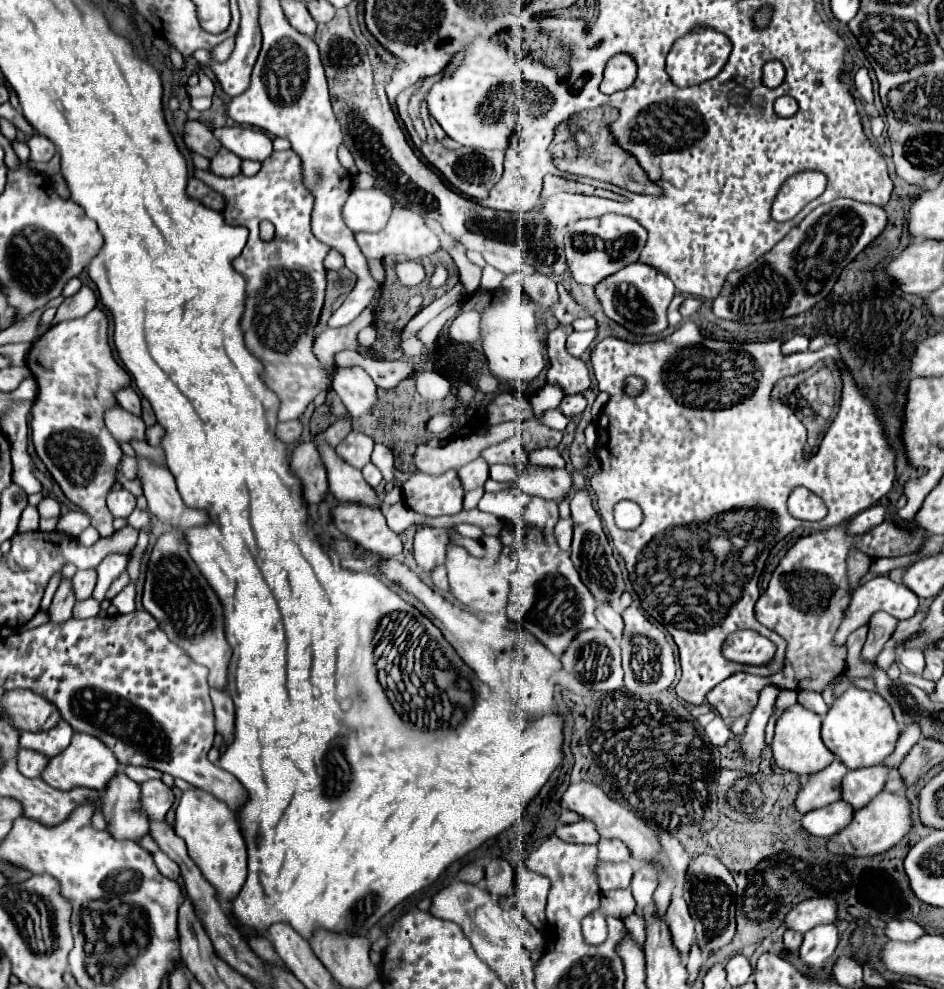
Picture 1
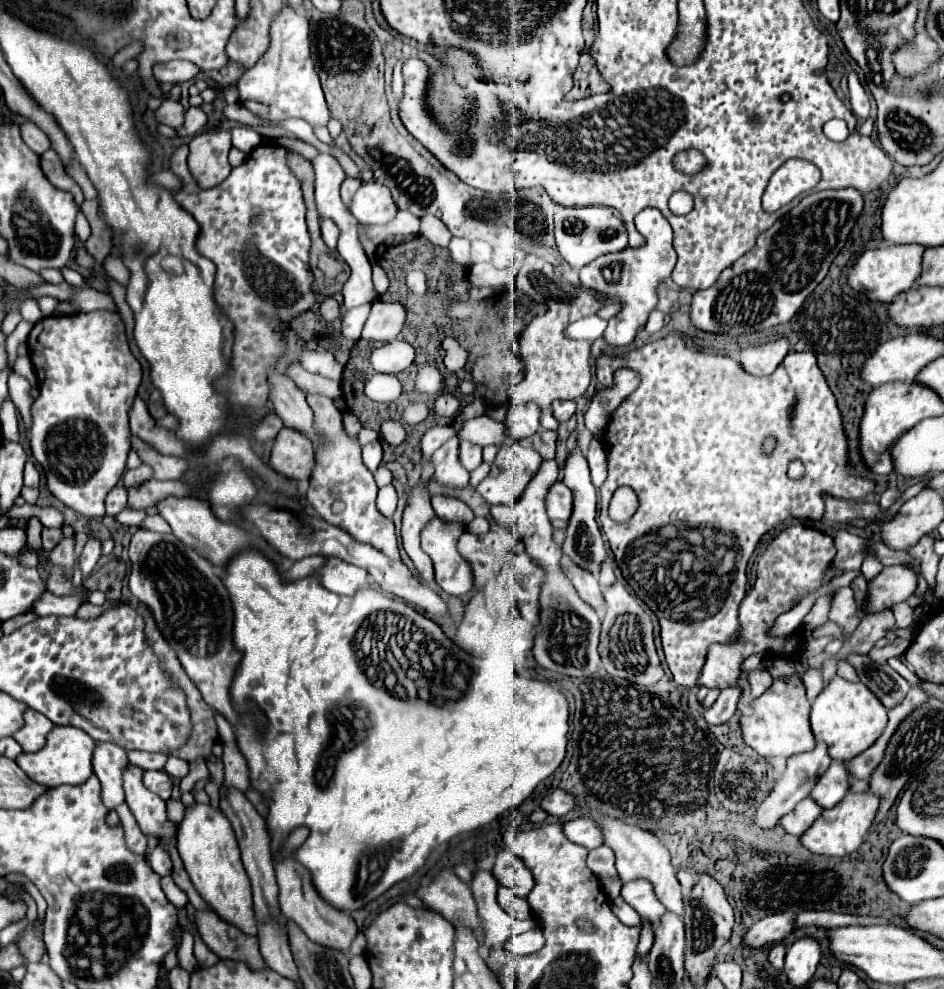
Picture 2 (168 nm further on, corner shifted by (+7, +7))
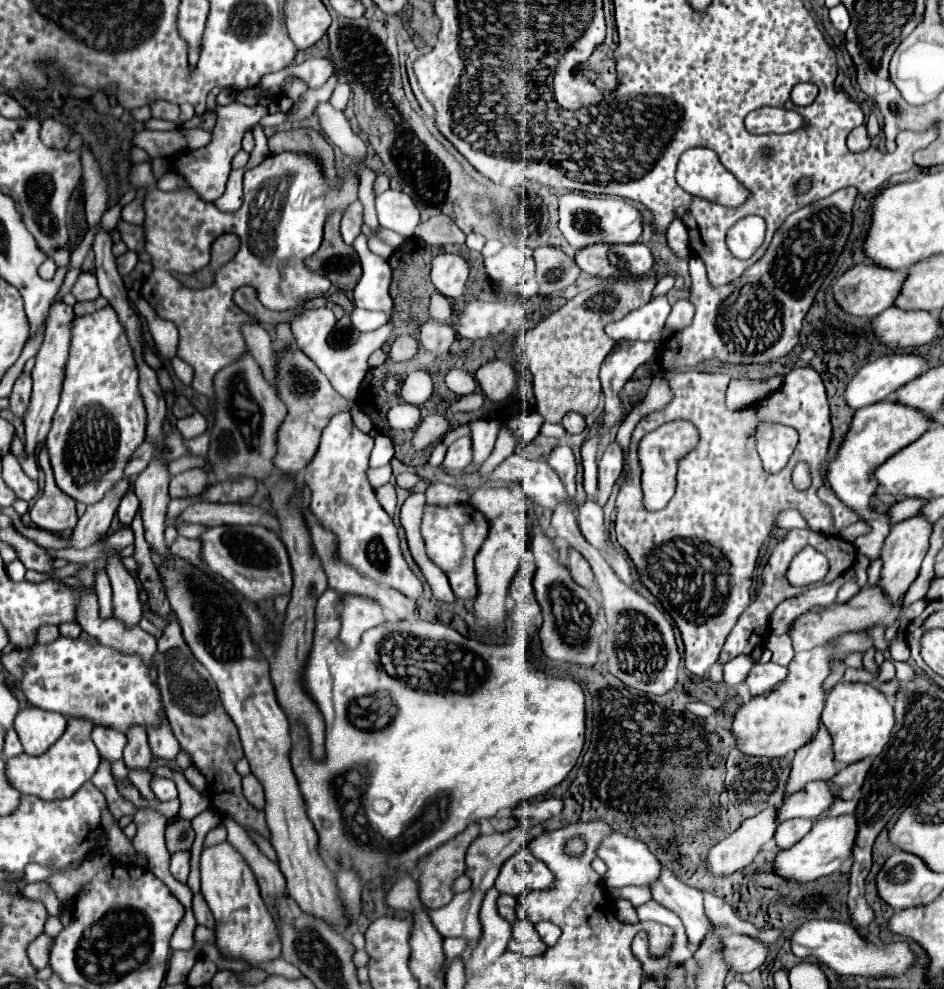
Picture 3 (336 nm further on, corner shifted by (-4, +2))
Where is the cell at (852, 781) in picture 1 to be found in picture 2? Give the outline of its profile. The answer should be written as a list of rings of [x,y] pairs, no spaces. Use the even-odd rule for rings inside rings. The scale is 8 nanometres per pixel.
[[[833,761],[829,769],[819,777],[815,789],[811,791],[811,799],[815,799],[823,809],[835,807],[851,787],[851,777],[843,761]]]

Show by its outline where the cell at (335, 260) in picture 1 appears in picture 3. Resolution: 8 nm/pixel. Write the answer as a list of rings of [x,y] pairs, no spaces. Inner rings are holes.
[[[356,200],[348,212],[342,216],[342,226],[340,226],[340,232],[342,232],[342,238],[346,244],[352,244],[356,240],[356,236],[360,234],[360,228],[362,228],[362,202]]]

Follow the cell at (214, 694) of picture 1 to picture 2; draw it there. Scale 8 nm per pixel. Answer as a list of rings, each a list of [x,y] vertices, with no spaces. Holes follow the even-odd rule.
[[[215,713],[217,729],[219,729],[219,739],[223,745],[223,765],[225,765],[225,785],[229,787],[239,787],[241,791],[247,791],[251,787],[249,781],[249,769],[245,765],[245,759],[241,753],[237,753],[235,745],[235,735],[233,735],[233,725],[227,723],[227,719],[221,713]]]

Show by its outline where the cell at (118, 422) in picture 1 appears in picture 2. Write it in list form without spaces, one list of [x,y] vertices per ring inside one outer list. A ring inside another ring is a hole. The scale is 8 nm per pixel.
[[[131,435],[131,447],[137,451],[139,459],[147,465],[153,467],[155,471],[155,479],[181,479],[181,475],[187,471],[189,463],[183,457],[175,457],[175,455],[161,455],[159,451],[155,451],[153,447],[145,445],[143,439],[139,439],[137,435]]]

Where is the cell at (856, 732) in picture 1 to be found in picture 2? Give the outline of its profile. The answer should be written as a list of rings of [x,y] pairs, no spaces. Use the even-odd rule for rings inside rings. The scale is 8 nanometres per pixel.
[[[835,677],[813,701],[811,707],[811,729],[817,741],[827,743],[829,755],[835,761],[849,761],[869,749],[883,733],[887,725],[887,709],[883,703],[863,685],[849,683]]]

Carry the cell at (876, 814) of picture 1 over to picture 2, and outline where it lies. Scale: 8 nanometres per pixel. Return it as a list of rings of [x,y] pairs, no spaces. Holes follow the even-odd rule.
[[[873,791],[849,793],[837,807],[823,811],[823,815],[803,833],[801,843],[815,855],[825,855],[825,857],[851,855],[867,841],[867,835],[873,829],[873,819],[877,817],[877,807],[879,799],[877,795],[873,795]]]

